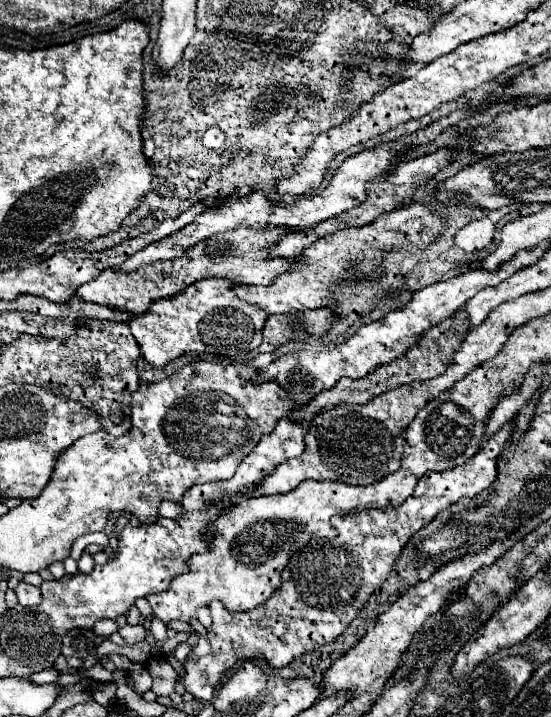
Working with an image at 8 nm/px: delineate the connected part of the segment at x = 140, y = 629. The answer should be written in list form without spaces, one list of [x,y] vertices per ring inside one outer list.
[[[125,625],[118,630],[118,633],[125,640],[126,644],[132,645],[137,642],[145,640],[146,630],[143,626],[137,625]]]

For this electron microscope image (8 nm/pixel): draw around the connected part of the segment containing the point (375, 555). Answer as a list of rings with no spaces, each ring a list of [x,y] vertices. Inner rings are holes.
[[[508,424],[500,428],[488,438],[480,452],[476,452],[476,456],[460,468],[452,468],[448,472],[426,472],[418,480],[416,492],[398,508],[376,508],[334,516],[332,526],[338,530],[338,536],[332,540],[316,538],[302,550],[294,552],[282,572],[280,588],[254,610],[232,614],[220,602],[212,602],[212,626],[208,628],[212,652],[210,656],[202,656],[198,660],[188,658],[188,674],[182,678],[186,690],[198,700],[212,700],[218,684],[222,684],[242,662],[262,660],[272,668],[284,668],[306,650],[316,650],[334,642],[358,616],[372,592],[388,578],[394,558],[402,552],[412,534],[416,534],[450,504],[464,496],[472,498],[494,484],[498,474],[496,458],[502,444],[510,438],[510,432],[512,424],[510,430]]]

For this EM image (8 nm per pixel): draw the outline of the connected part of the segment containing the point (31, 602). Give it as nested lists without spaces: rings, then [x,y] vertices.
[[[20,582],[16,588],[14,588],[16,596],[18,596],[18,602],[22,606],[36,606],[42,602],[42,594],[40,594],[40,588],[32,586],[32,584],[26,584],[26,582]]]

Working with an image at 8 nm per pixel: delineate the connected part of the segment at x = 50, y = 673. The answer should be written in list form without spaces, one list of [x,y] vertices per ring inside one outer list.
[[[52,668],[52,670],[42,670],[42,672],[38,672],[38,674],[32,674],[32,676],[28,676],[26,680],[28,680],[28,682],[34,682],[34,684],[50,684],[50,682],[56,682],[58,676],[60,676],[60,672]]]

